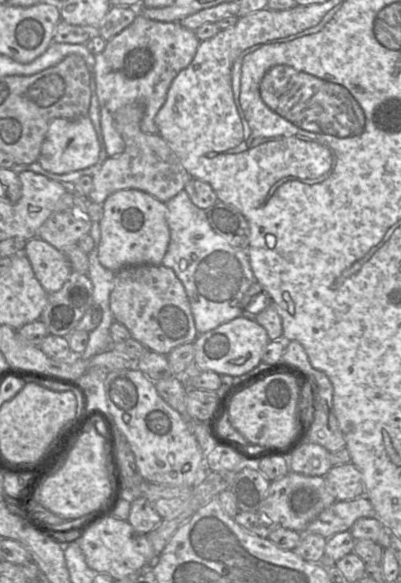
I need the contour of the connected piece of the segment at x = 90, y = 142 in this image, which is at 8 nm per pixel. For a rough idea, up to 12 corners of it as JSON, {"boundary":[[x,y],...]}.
{"boundary":[[88,116],[53,119],[37,162],[67,174],[97,163]]}

